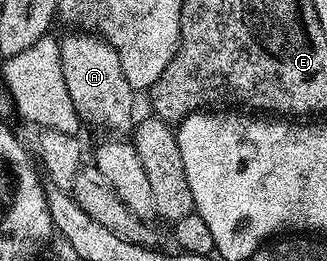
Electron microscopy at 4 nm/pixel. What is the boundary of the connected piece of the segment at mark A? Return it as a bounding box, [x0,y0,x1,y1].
[58,29,136,133]

